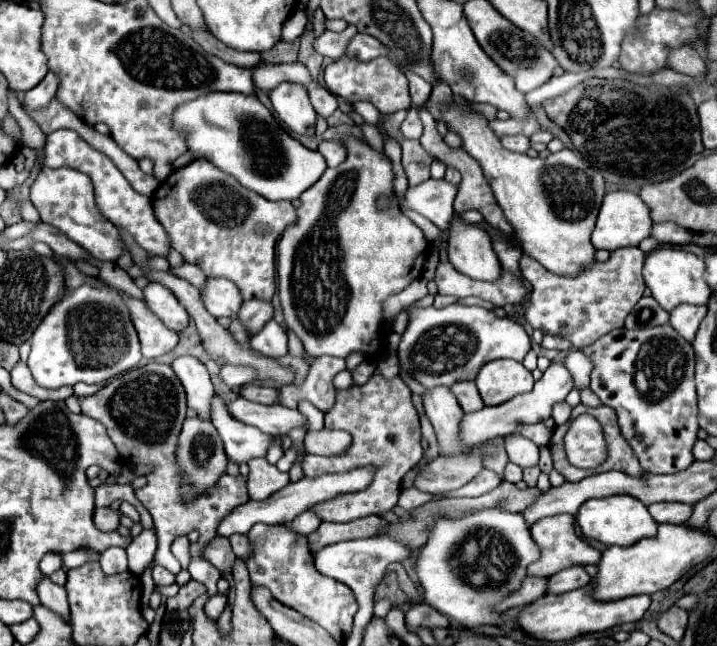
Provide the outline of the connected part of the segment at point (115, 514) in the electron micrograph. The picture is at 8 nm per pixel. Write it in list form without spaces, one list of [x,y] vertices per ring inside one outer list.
[[[97,508],[97,510],[95,510],[95,526],[97,526],[99,530],[117,530],[121,516],[123,516],[121,510]]]

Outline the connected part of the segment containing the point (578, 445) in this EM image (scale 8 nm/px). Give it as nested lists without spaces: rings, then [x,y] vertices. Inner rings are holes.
[[[579,416],[571,422],[565,436],[565,450],[571,464],[577,468],[595,468],[603,462],[603,430],[593,416]]]

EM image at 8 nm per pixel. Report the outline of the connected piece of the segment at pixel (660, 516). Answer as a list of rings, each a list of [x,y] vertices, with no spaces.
[[[663,502],[647,506],[655,522],[671,522],[671,524],[685,524],[693,512],[693,506],[679,504],[679,502]]]

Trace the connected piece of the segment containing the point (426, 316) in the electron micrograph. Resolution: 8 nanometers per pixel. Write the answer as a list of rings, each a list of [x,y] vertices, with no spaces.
[[[451,304],[447,308],[407,308],[409,322],[401,336],[397,354],[401,368],[409,372],[421,386],[451,388],[455,382],[475,380],[479,370],[497,358],[513,358],[523,362],[525,354],[531,350],[531,338],[525,328],[509,318],[497,318],[479,306]]]

